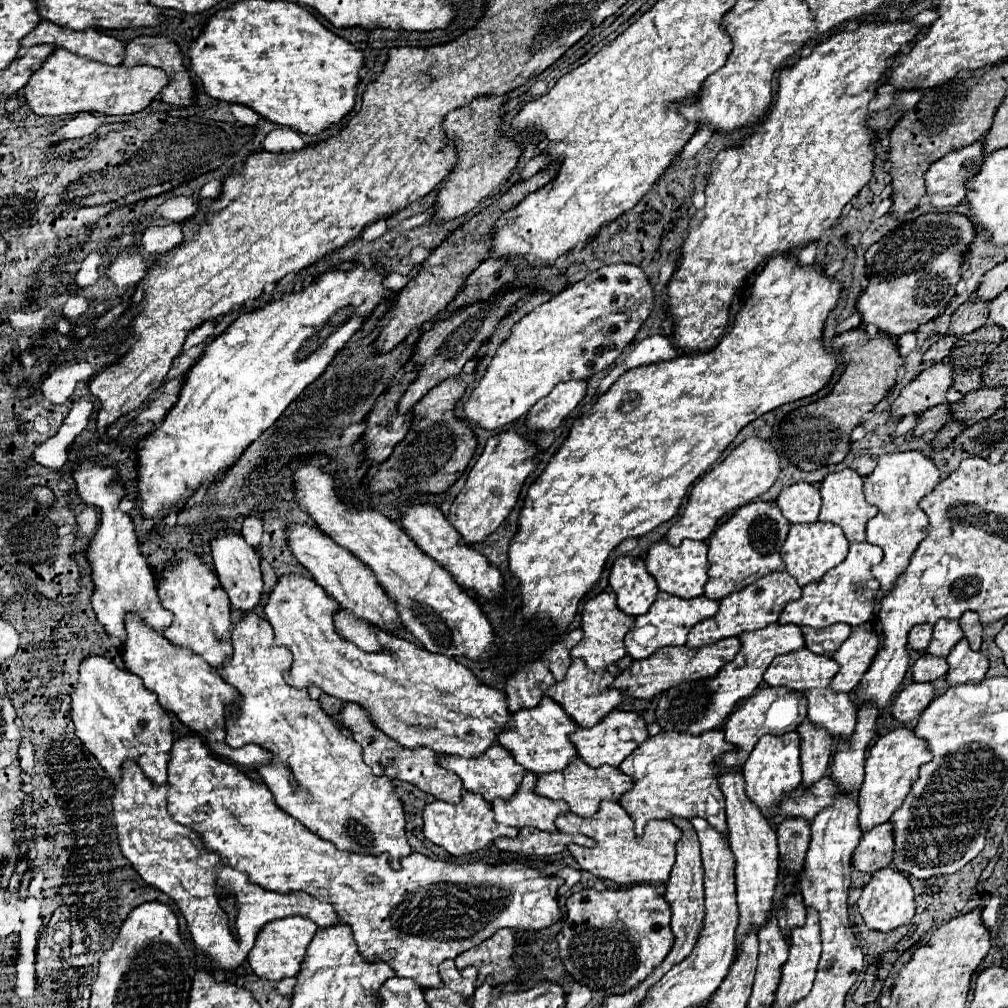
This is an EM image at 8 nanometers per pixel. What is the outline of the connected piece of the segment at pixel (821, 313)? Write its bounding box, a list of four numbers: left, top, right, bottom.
[509,254,843,632]

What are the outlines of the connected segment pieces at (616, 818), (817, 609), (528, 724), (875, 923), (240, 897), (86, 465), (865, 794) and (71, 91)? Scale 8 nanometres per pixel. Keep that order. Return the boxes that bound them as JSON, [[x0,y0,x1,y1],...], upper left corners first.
[[555,802,681,886],[779,542,883,628],[497,696,577,774],[857,866,915,932],[111,760,339,970],[73,460,173,642],[859,728,931,832],[25,48,169,118]]

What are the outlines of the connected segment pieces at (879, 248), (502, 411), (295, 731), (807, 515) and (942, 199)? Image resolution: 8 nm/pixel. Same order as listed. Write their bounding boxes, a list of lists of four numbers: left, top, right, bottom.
[[857,212,977,336],[463,264,655,430],[219,612,411,862],[775,482,821,524],[925,140,983,210]]

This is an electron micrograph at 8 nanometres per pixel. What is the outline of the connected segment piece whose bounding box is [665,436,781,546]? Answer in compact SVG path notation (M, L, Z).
M747 438L741 442L721 464L715 464L695 486L691 488L687 506L683 510L683 518L679 518L667 532L665 540L673 546L679 546L681 540L707 540L719 520L737 508L757 500L763 496L779 478L781 464L777 450L763 438Z

